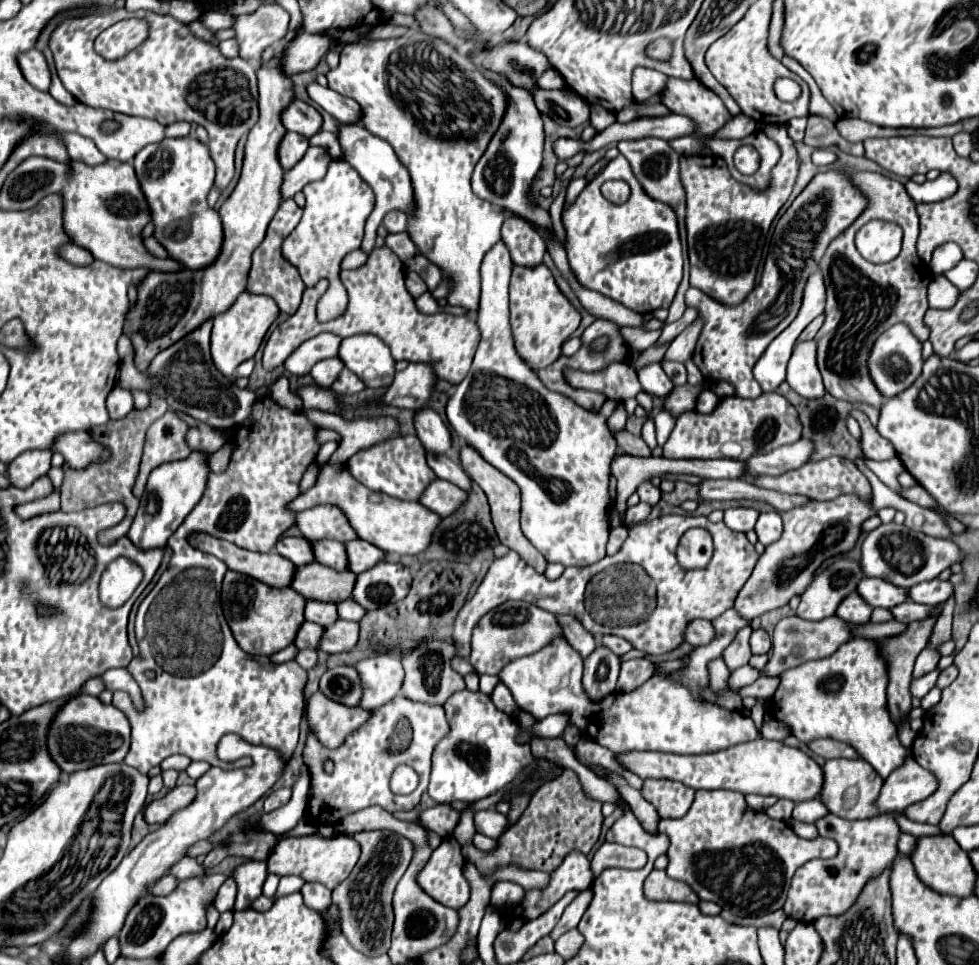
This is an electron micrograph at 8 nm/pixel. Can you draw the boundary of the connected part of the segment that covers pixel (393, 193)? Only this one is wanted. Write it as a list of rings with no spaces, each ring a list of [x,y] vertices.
[[[340,124],[338,142],[340,142],[340,148],[342,148],[342,158],[348,160],[354,166],[354,170],[370,184],[370,188],[376,194],[376,208],[374,208],[374,212],[370,214],[370,218],[366,222],[366,234],[364,234],[364,242],[362,242],[362,250],[372,252],[377,237],[377,229],[380,222],[382,222],[382,218],[390,210],[412,212],[414,204],[412,204],[410,176],[408,176],[406,168],[400,164],[400,160],[396,158],[392,146],[388,146],[378,136],[372,136],[362,124]]]

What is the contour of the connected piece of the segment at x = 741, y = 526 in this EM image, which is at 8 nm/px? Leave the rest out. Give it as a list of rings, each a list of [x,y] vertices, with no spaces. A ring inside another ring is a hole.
[[[728,508],[724,512],[724,524],[734,532],[748,532],[754,528],[758,512],[754,508]]]

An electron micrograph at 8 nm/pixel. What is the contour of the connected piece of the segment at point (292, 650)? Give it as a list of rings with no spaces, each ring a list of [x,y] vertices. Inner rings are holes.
[[[290,644],[288,648],[284,648],[284,650],[276,652],[276,654],[272,654],[272,656],[270,656],[270,662],[274,662],[274,664],[280,664],[280,662],[294,660],[294,656],[296,656],[296,646],[294,646],[294,644]]]

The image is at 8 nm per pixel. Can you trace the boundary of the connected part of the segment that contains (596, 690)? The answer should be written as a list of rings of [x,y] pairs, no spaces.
[[[596,646],[596,650],[584,660],[584,688],[592,700],[600,700],[606,694],[616,690],[616,680],[620,674],[620,656],[604,646]]]

